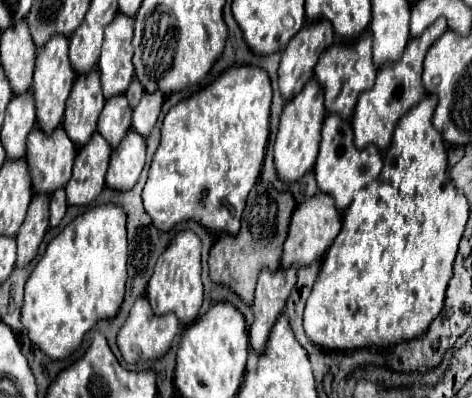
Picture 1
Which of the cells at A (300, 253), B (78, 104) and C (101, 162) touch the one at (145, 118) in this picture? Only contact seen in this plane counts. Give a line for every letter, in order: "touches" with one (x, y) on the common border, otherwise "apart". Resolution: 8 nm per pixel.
A: apart
B: apart
C: apart

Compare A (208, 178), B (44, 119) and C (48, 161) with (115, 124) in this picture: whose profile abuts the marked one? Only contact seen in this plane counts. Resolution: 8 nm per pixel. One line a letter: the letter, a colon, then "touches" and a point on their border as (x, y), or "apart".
A: apart
B: apart
C: apart

